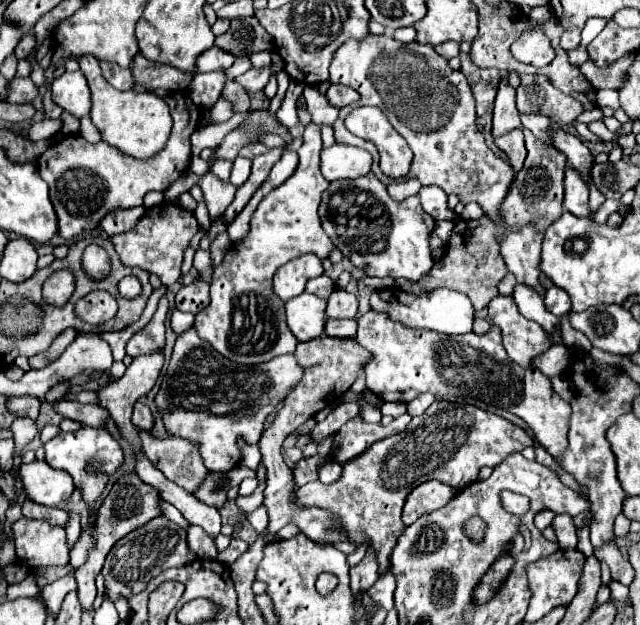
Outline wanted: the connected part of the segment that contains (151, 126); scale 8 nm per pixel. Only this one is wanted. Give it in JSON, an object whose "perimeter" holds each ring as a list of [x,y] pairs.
{"perimeter":[[[83,55],[79,57],[79,65],[83,75],[89,81],[89,89],[93,95],[93,109],[91,109],[91,119],[95,123],[95,127],[101,131],[103,141],[121,149],[125,155],[137,157],[137,159],[149,159],[153,155],[157,155],[171,133],[171,115],[167,109],[167,103],[163,101],[163,97],[159,97],[157,93],[151,91],[119,91],[111,85],[107,85],[107,81],[101,75],[101,67],[99,61],[93,55]]]}

